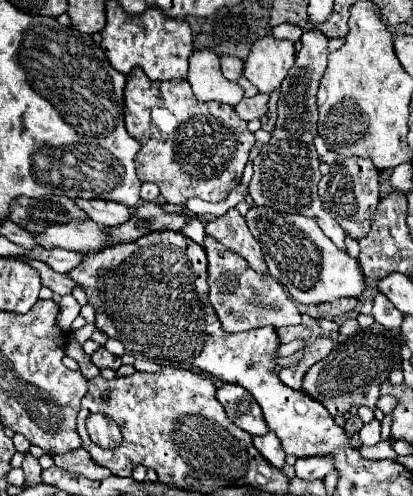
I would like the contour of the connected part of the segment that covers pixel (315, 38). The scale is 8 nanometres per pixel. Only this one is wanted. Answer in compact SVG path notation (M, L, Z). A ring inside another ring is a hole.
M310 29L302 35L302 49L294 61L294 67L288 71L286 79L280 87L280 99L278 99L278 119L276 127L272 131L270 141L260 149L260 155L254 157L254 175L248 185L248 193L252 195L256 205L266 205L276 211L298 211L300 215L316 219L320 229L332 239L332 243L346 251L346 235L342 227L322 211L322 203L318 203L318 181L320 181L320 161L318 153L314 149L314 135L316 135L316 121L318 121L318 109L316 109L316 93L320 87L320 79L326 71L328 63L328 47L326 37L322 31Z

